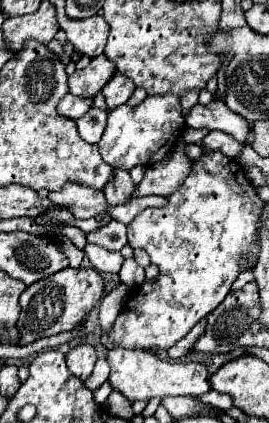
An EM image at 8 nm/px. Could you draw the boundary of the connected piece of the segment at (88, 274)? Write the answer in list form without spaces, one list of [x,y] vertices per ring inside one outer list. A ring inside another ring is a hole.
[[[64,268],[28,286],[20,296],[20,306],[22,306],[18,318],[18,330],[22,334],[20,344],[30,344],[38,338],[72,330],[82,318],[86,318],[92,312],[92,308],[102,296],[104,296],[104,280],[94,268]],[[58,296],[62,298],[60,318],[58,318]]]

